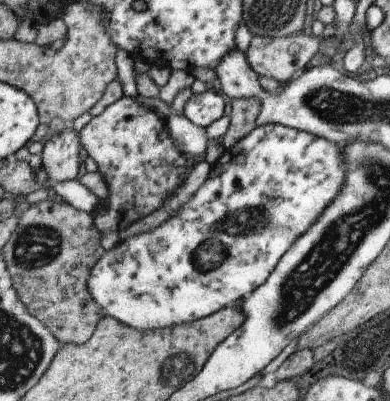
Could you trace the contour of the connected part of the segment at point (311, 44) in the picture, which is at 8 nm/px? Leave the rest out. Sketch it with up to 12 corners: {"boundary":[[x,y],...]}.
{"boundary":[[294,33],[252,36],[245,50],[257,77],[287,82],[319,49]]}

